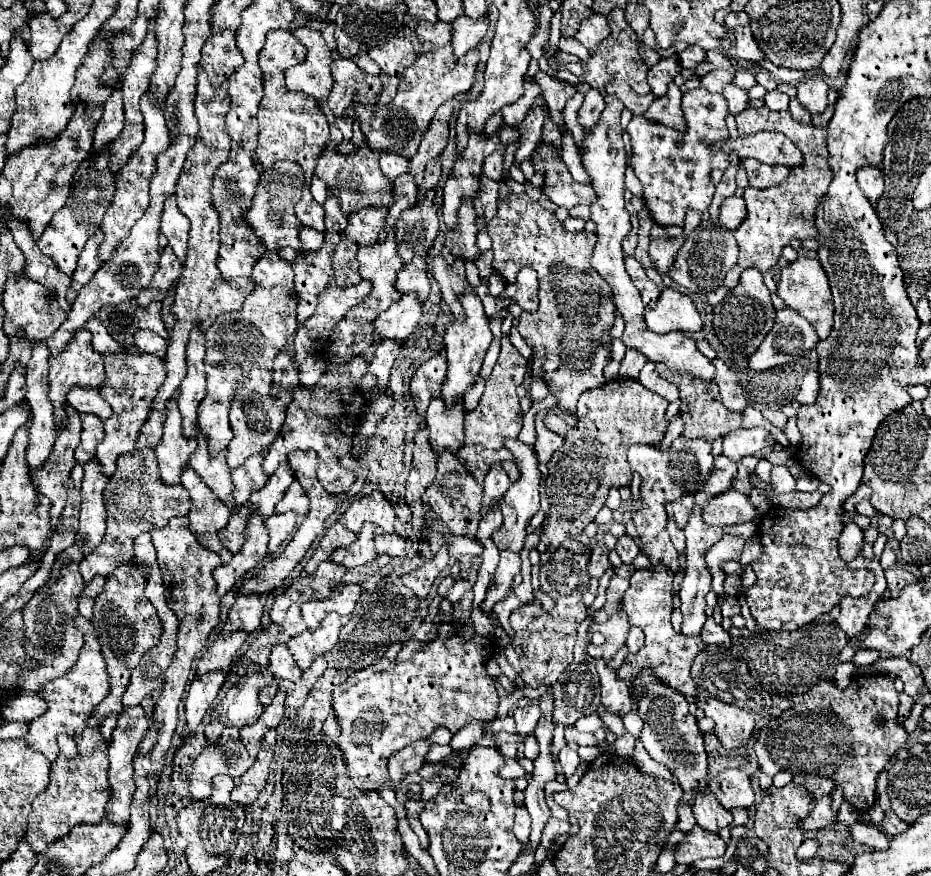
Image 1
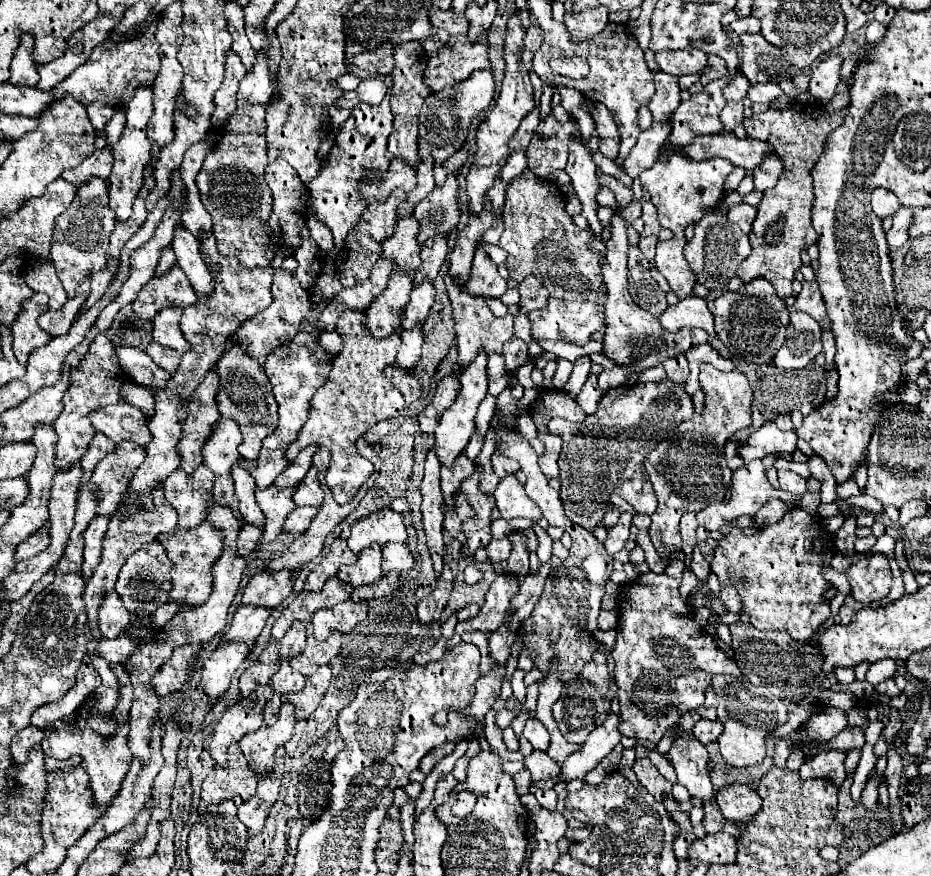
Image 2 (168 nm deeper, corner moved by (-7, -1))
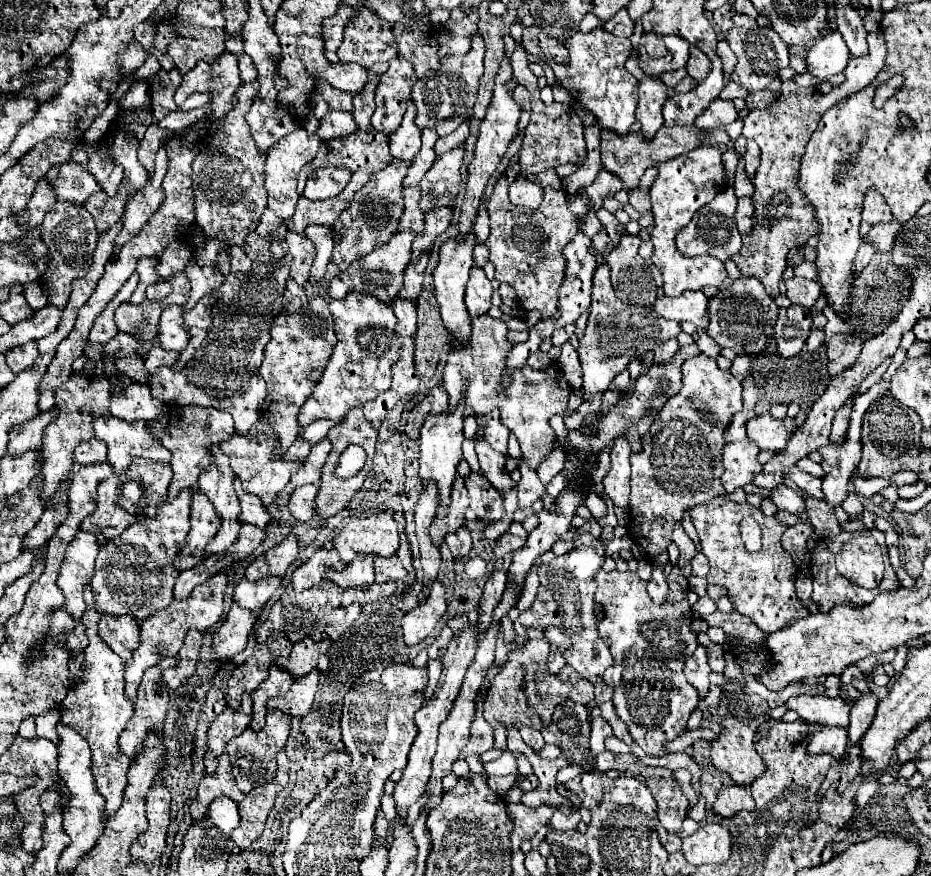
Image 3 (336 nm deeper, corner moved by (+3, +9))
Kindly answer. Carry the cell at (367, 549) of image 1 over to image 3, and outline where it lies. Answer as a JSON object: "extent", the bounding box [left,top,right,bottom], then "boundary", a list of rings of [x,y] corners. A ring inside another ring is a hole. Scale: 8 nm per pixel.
{"extent":[325,556,375,588],"boundary":[[[359,556],[343,572],[327,572],[325,580],[333,582],[333,584],[337,584],[341,588],[369,586],[369,584],[375,582],[375,576],[373,576],[373,556]]]}

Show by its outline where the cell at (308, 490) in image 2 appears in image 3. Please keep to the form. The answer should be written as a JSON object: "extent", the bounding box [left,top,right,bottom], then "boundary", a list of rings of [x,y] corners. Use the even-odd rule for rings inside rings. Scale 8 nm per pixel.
{"extent":[291,438,331,486],"boundary":[[[325,438],[317,446],[313,446],[311,454],[303,462],[303,466],[293,474],[291,482],[293,486],[303,486],[303,484],[319,484],[321,482],[321,466],[325,464],[325,458],[331,452],[331,442]]]}

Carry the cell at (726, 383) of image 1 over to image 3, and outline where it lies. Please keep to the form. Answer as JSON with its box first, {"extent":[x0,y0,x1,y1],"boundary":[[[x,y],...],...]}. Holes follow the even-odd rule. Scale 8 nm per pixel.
{"extent":[629,328,741,602],"boundary":[[[697,328],[693,334],[701,352],[683,364],[683,396],[679,392],[667,400],[655,418],[655,424],[641,438],[641,450],[631,454],[631,498],[629,498],[629,532],[647,556],[654,556],[653,571],[647,590],[653,602],[667,602],[665,564],[669,562],[668,545],[672,542],[673,526],[683,520],[683,514],[697,504],[709,502],[727,490],[721,486],[721,450],[725,446],[725,426],[729,426],[735,412],[741,410],[741,382],[729,372],[721,370],[715,360],[721,346]]]}

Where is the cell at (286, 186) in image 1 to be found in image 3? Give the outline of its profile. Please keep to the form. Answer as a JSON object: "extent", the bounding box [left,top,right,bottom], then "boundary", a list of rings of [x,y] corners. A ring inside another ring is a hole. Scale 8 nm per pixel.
{"extent":[265,128,321,220],"boundary":[[[303,128],[295,130],[293,134],[281,138],[281,142],[277,142],[277,146],[271,146],[267,152],[267,164],[265,164],[265,188],[269,192],[269,208],[283,220],[291,218],[295,212],[295,204],[297,204],[297,176],[301,172],[301,168],[311,162],[319,150],[321,138],[317,134],[309,134]]]}

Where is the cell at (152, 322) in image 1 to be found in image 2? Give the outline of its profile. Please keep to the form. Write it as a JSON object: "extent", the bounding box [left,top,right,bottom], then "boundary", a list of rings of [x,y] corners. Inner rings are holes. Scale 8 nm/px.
{"extent":[151,308,189,352],"boundary":[[[161,308],[155,314],[151,334],[153,334],[155,342],[169,346],[169,348],[175,348],[177,352],[187,352],[189,344],[181,334],[179,318],[181,318],[181,308]]]}

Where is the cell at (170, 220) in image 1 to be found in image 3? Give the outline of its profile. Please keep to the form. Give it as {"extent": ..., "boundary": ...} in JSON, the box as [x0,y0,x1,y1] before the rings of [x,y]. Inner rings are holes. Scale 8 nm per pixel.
{"extent":[185,264,225,310],"boundary":[[[195,264],[187,266],[185,276],[191,280],[191,294],[185,310],[191,310],[203,296],[211,294],[217,290],[217,286],[221,286],[221,282],[225,282],[225,276],[219,270],[203,270]]]}

